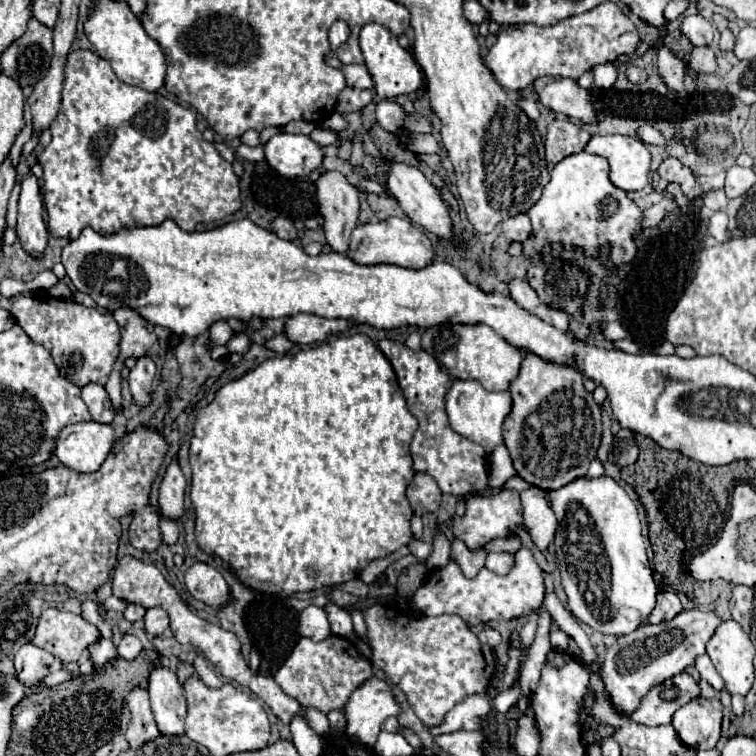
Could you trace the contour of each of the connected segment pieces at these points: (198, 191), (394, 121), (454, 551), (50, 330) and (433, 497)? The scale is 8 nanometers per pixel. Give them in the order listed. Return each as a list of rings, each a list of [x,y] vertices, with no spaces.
[[[71,51],[67,65],[65,65],[65,83],[63,83],[63,97],[61,97],[61,109],[59,115],[55,117],[55,121],[51,123],[51,133],[53,139],[51,143],[45,147],[45,151],[39,155],[39,163],[43,165],[43,201],[47,207],[47,227],[51,231],[53,237],[61,237],[67,241],[73,241],[81,235],[81,231],[85,227],[91,227],[93,231],[97,231],[103,237],[109,237],[113,233],[117,233],[119,229],[127,227],[157,227],[163,221],[171,219],[175,221],[183,231],[191,233],[195,231],[195,227],[199,223],[215,223],[221,221],[229,215],[233,215],[235,211],[241,209],[241,193],[239,193],[239,181],[233,173],[231,163],[227,163],[215,149],[213,143],[205,141],[201,131],[197,131],[195,127],[195,113],[167,97],[163,97],[161,93],[149,93],[149,91],[141,91],[139,87],[127,85],[123,81],[117,79],[117,75],[113,73],[111,65],[101,59],[99,55],[91,53],[91,51]]]
[[[387,99],[379,101],[375,105],[375,113],[377,113],[377,123],[389,133],[399,129],[401,127],[401,119],[405,117],[401,105],[395,103],[395,101],[387,101]]]
[[[453,539],[451,543],[451,561],[455,561],[461,567],[463,575],[469,579],[473,579],[485,567],[485,555],[485,549],[469,551],[459,539]]]
[[[37,295],[15,297],[13,307],[11,307],[11,315],[13,315],[15,323],[31,337],[31,341],[35,341],[37,345],[43,345],[51,353],[59,373],[67,381],[75,383],[79,389],[83,389],[89,383],[97,383],[97,385],[105,387],[109,373],[111,373],[111,367],[119,355],[119,339],[121,339],[121,331],[119,331],[117,321],[113,319],[113,315],[103,315],[95,307],[83,307],[75,301],[53,299],[53,297],[37,297]]]
[[[417,473],[411,481],[411,485],[407,487],[407,499],[411,503],[411,509],[417,515],[425,515],[439,507],[441,491],[433,477],[429,477],[425,473]]]

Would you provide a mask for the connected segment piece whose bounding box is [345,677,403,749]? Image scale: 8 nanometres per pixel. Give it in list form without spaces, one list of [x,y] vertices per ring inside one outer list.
[[[373,677],[353,691],[349,703],[345,705],[347,737],[371,749],[379,735],[381,723],[387,717],[399,717],[401,711],[403,709],[391,693],[391,687],[385,681]]]

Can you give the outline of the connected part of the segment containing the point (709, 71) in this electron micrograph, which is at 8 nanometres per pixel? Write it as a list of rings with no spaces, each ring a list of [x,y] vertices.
[[[695,47],[689,55],[689,61],[687,61],[697,73],[703,73],[703,75],[717,75],[719,71],[719,65],[717,65],[717,57],[713,53],[711,47]]]

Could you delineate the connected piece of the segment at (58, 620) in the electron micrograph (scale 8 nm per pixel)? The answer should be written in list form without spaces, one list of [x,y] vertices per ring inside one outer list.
[[[45,609],[39,617],[33,645],[57,655],[63,663],[79,661],[81,653],[99,639],[97,627],[87,623],[81,615]]]

